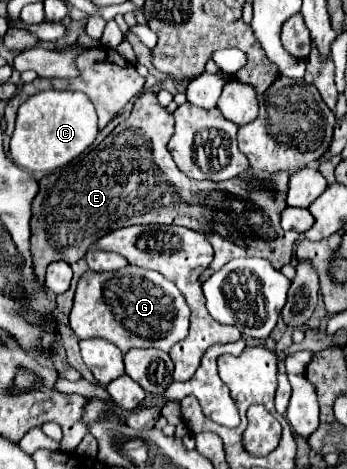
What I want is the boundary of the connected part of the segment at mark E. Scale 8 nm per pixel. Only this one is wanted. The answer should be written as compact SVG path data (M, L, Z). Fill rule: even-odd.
M144 92L142 96L136 98L130 116L128 116L124 122L120 122L120 124L118 124L118 126L116 126L116 128L114 128L94 150L88 150L86 154L78 156L76 160L72 160L72 162L66 164L64 168L58 168L56 172L44 176L44 178L38 182L38 184L40 184L40 190L38 190L36 198L32 200L32 224L30 224L30 228L32 228L30 244L32 244L32 260L34 260L34 276L36 276L36 280L44 282L44 272L46 272L46 266L48 266L50 262L54 262L54 260L64 260L64 262L70 262L70 264L72 264L72 262L84 258L86 250L88 250L98 238L102 238L104 234L108 234L108 232L112 232L112 230L118 230L118 228L124 228L124 226L132 226L132 224L176 224L176 226L192 228L192 230L198 230L198 232L204 232L206 236L210 236L208 242L210 242L212 248L214 248L214 262L212 262L212 264L208 266L208 270L200 276L200 282L204 282L208 276L212 276L212 272L220 270L220 268L222 268L226 262L230 262L232 258L240 258L240 256L260 256L260 258L266 258L266 260L272 262L272 266L274 266L276 270L280 270L282 266L286 266L286 264L292 260L294 246L296 246L296 242L298 242L298 234L296 234L296 232L284 232L284 230L280 228L280 214L282 214L282 210L286 208L286 202L284 202L284 200L286 200L286 190L288 190L288 172L272 174L272 176L268 176L266 182L256 184L256 186L250 186L250 184L246 184L246 182L240 180L240 178L232 178L232 180L226 180L226 182L198 182L198 180L192 180L192 178L184 176L184 172L180 172L180 168L176 168L176 164L174 164L174 160L172 160L172 156L170 156L170 152L168 152L168 140L170 140L172 134L174 134L174 116L168 114L168 110L162 108L162 106L158 104L154 92ZM206 192L208 192L208 198L202 200L202 196L204 196Z

